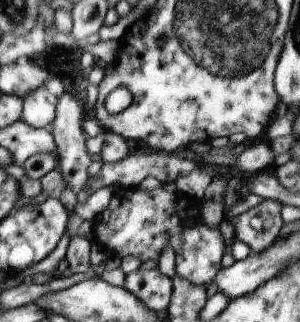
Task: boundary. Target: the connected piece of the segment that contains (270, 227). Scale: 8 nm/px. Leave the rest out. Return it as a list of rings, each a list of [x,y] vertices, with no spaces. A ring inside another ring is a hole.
[[[265,199],[243,214],[231,219],[237,240],[245,242],[251,253],[263,252],[279,236],[284,222],[281,219],[283,204],[273,199]]]

